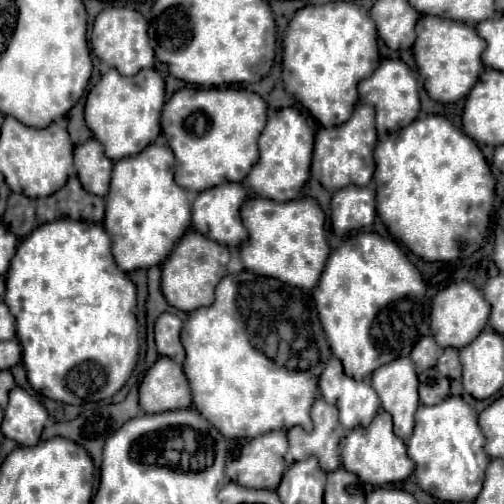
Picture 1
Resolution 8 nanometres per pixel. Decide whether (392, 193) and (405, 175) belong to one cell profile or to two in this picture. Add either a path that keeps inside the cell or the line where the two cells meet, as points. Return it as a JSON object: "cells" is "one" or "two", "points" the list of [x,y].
{"cells":"one","points":[[402,188]]}

